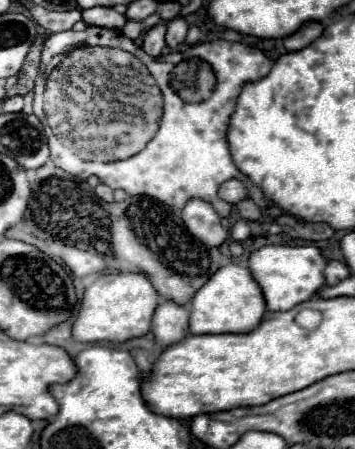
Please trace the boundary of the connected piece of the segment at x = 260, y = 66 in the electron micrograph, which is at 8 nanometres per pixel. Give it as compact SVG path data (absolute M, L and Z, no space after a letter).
M87 27L85 31L79 31L79 33L77 31L53 33L43 45L43 55L41 55L43 69L47 69L47 65L55 57L65 55L71 49L77 49L79 45L117 47L117 49L133 53L143 65L149 67L151 75L155 77L155 81L157 81L157 85L163 93L165 109L163 109L163 117L161 117L157 135L147 143L147 147L143 151L139 151L137 155L133 155L129 159L123 159L123 161L113 161L113 163L83 161L71 149L61 145L61 141L53 133L49 133L51 161L57 167L61 167L63 171L67 171L69 175L73 175L77 179L87 179L91 175L97 175L101 179L101 183L109 185L111 189L123 189L131 197L133 195L149 195L153 199L159 199L159 201L167 203L175 211L181 211L187 205L187 201L191 201L191 199L203 199L203 201L211 203L213 209L221 217L229 217L231 205L217 197L217 189L223 181L227 181L231 177L237 177L237 179L245 181L245 185L249 187L251 199L259 207L269 207L269 201L263 199L261 189L251 185L247 181L247 177L243 177L237 171L237 167L233 165L231 155L229 155L229 145L227 145L227 139L225 139L227 125L229 125L229 115L235 109L235 101L237 101L237 95L239 95L241 87L247 81L257 81L257 79L265 77L271 69L271 61L265 57L265 53L261 49L255 46L243 45L243 43L235 43L235 41L213 41L213 43L193 45L187 53L177 53L177 57L205 57L205 61L209 61L209 65L211 65L211 69L215 71L215 77L217 77L217 85L215 85L209 99L205 99L201 103L187 103L169 85L169 73L175 65L149 57L147 53L143 53L141 47L137 47L131 39L127 39L121 31L115 31L115 29Z

